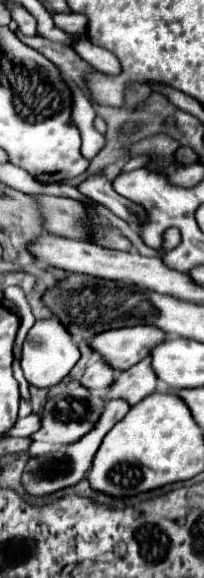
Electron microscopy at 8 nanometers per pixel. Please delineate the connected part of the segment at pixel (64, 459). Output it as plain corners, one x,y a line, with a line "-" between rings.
123,398
109,400
107,408
103,410
103,416
99,418
99,424
87,436
83,436
83,440
79,440
77,444
71,444
69,448
61,448
57,452
49,452
49,454
43,454
43,456
33,456
27,462
25,472
23,472
23,486
25,486
25,490
29,494
33,494
33,496
45,496
45,494
51,494
51,492
57,492
57,490
63,490
67,486
77,484
89,472
91,458
97,452
103,436
115,426
115,422
119,422
129,412
129,408
131,406

